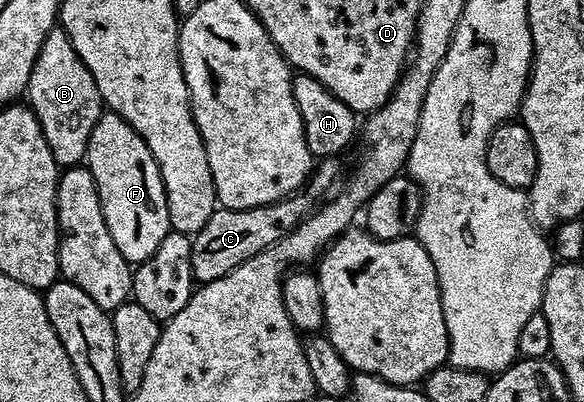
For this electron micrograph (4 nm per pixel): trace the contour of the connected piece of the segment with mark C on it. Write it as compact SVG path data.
M335 157L323 158L315 166L303 190L293 193L291 197L253 209L217 208L210 215L206 227L202 227L202 231L191 238L193 278L200 283L218 279L282 239L301 219L312 212L317 203L323 202L337 188L341 180L340 163Z

